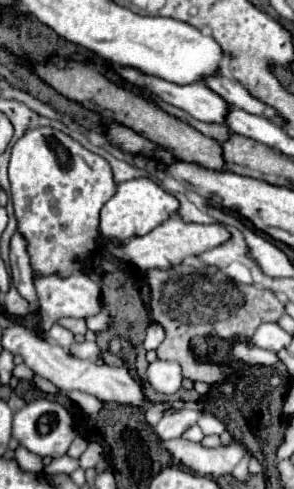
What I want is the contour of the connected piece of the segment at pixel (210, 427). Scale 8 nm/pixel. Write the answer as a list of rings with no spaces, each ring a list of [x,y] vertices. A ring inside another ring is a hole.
[[[206,413],[200,416],[197,424],[203,430],[204,435],[221,435],[227,429],[223,422],[215,416]]]

